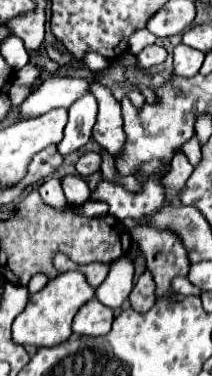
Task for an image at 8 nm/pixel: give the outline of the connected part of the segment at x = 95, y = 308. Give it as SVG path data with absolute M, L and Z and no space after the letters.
M94 298L92 302L86 302L78 310L74 324L72 324L72 330L76 334L82 334L82 336L104 336L104 334L108 334L112 320L114 320L112 308L100 304Z

